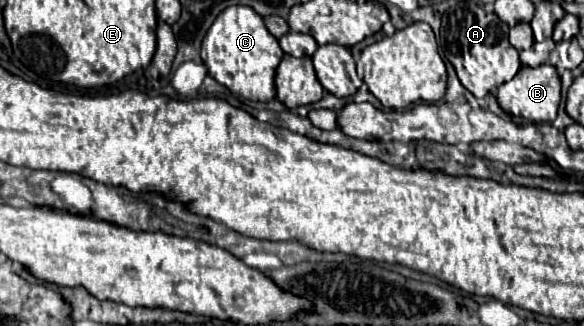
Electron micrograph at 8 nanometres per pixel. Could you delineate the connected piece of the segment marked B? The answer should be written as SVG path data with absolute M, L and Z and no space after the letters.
M542 64L538 68L522 66L518 74L498 88L498 104L512 118L524 118L530 122L552 122L560 104L560 78L554 66Z

